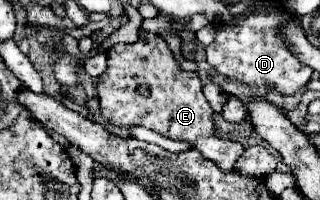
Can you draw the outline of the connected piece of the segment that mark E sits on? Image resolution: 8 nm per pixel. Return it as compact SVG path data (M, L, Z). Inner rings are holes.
M142 33L136 43L118 43L108 51L108 67L102 79L98 79L96 93L100 99L100 115L106 123L116 127L142 125L172 141L186 141L224 171L230 171L246 149L242 143L222 139L214 133L214 111L202 95L198 73L182 71L166 41L154 33ZM142 85L148 87L148 95L138 91Z

